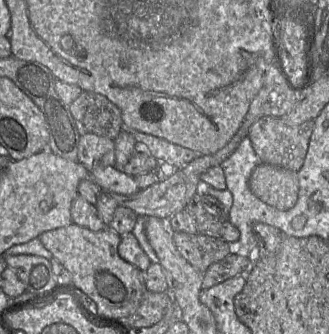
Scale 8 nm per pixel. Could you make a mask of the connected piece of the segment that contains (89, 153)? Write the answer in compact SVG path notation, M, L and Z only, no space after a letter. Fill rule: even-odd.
M86 133L78 143L78 161L87 169L115 164L115 143L107 137Z

